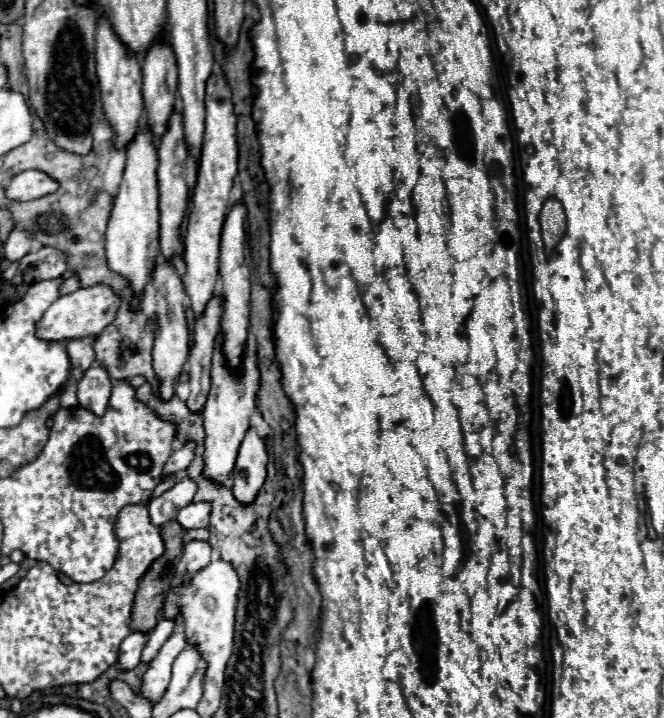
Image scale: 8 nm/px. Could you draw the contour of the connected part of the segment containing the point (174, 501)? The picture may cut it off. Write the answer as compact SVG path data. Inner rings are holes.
M184 475L172 489L164 491L160 497L150 499L148 511L150 511L150 521L154 525L164 525L172 519L176 519L176 513L192 503L196 495L196 481L192 481L188 475Z

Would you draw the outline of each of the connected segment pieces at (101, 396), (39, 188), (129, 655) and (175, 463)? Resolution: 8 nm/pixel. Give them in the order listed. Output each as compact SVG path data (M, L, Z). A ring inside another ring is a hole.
M92 365L78 381L78 401L82 407L102 415L108 407L112 393L112 379L102 365Z
M32 169L12 177L6 185L6 195L14 201L32 201L48 193L54 193L58 187L60 183L48 177L48 173L40 173L38 169Z
M132 631L124 639L124 643L120 645L120 655L118 655L118 663L122 669L126 671L134 669L140 663L140 657L148 639L150 639L150 633L136 633L136 631Z
M188 439L186 443L182 443L182 445L172 453L172 457L168 459L168 463L166 463L166 467L164 467L164 475L172 475L172 473L184 471L184 469L192 463L194 451L196 451L196 441Z

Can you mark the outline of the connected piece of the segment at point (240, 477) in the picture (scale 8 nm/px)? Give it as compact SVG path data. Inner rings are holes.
M254 427L246 431L234 465L234 495L240 503L252 503L266 479L266 437Z

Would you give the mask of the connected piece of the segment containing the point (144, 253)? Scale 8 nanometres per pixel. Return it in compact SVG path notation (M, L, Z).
M142 125L136 137L126 147L126 169L124 169L124 177L114 201L108 231L106 231L108 267L130 281L136 293L134 303L132 303L134 307L138 305L140 293L144 291L144 285L148 283L150 273L160 259L156 167L158 167L158 143L152 141L152 137L148 137L148 129L144 129Z

